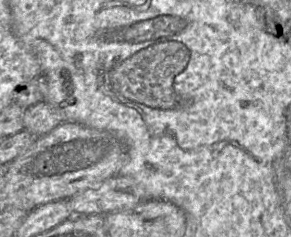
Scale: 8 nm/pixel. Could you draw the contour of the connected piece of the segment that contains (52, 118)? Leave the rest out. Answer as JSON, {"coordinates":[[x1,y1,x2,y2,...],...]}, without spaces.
{"coordinates":[[39,102,26,108,23,123,24,130,36,137,49,133,65,122,61,113,47,102]]}

